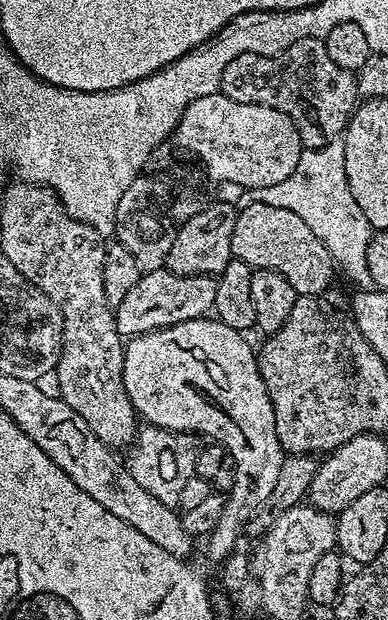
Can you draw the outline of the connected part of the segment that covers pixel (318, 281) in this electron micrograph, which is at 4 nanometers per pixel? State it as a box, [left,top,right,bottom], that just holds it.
[230,204,335,296]

